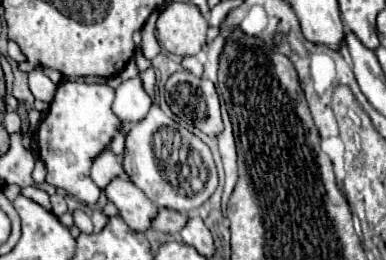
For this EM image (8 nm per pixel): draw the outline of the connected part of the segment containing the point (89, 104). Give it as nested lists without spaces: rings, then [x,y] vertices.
[[[64,81],[58,85],[50,111],[38,127],[38,147],[40,159],[46,165],[46,183],[64,189],[86,205],[94,205],[100,197],[100,189],[90,179],[90,165],[94,157],[108,147],[112,137],[122,131],[120,119],[110,109],[112,99],[114,89],[108,85]]]

